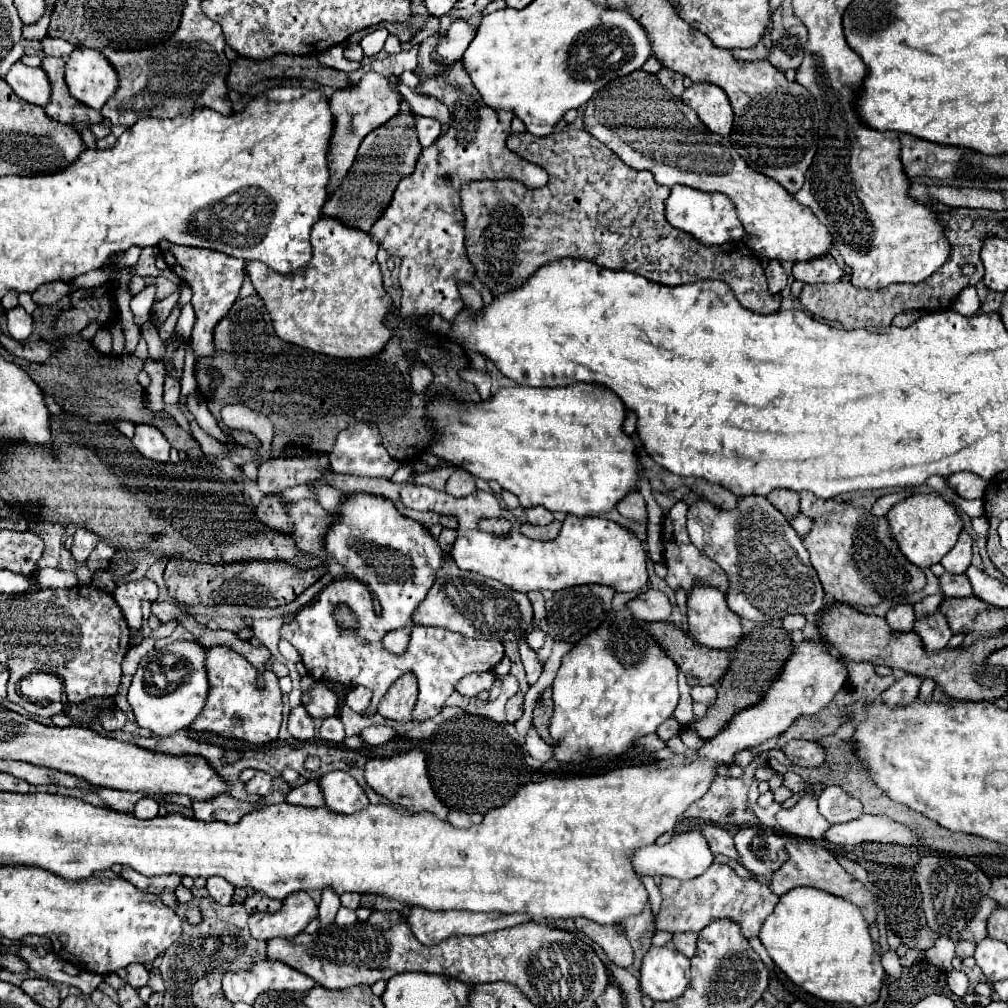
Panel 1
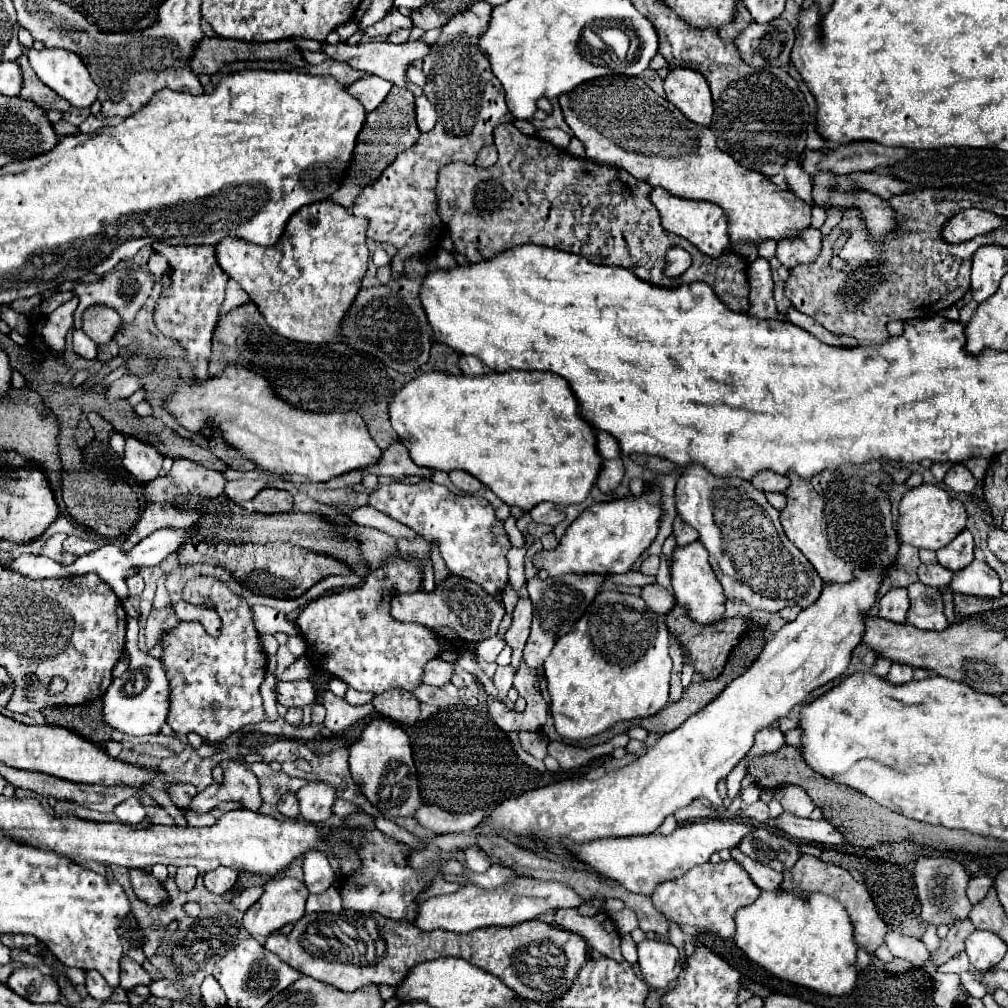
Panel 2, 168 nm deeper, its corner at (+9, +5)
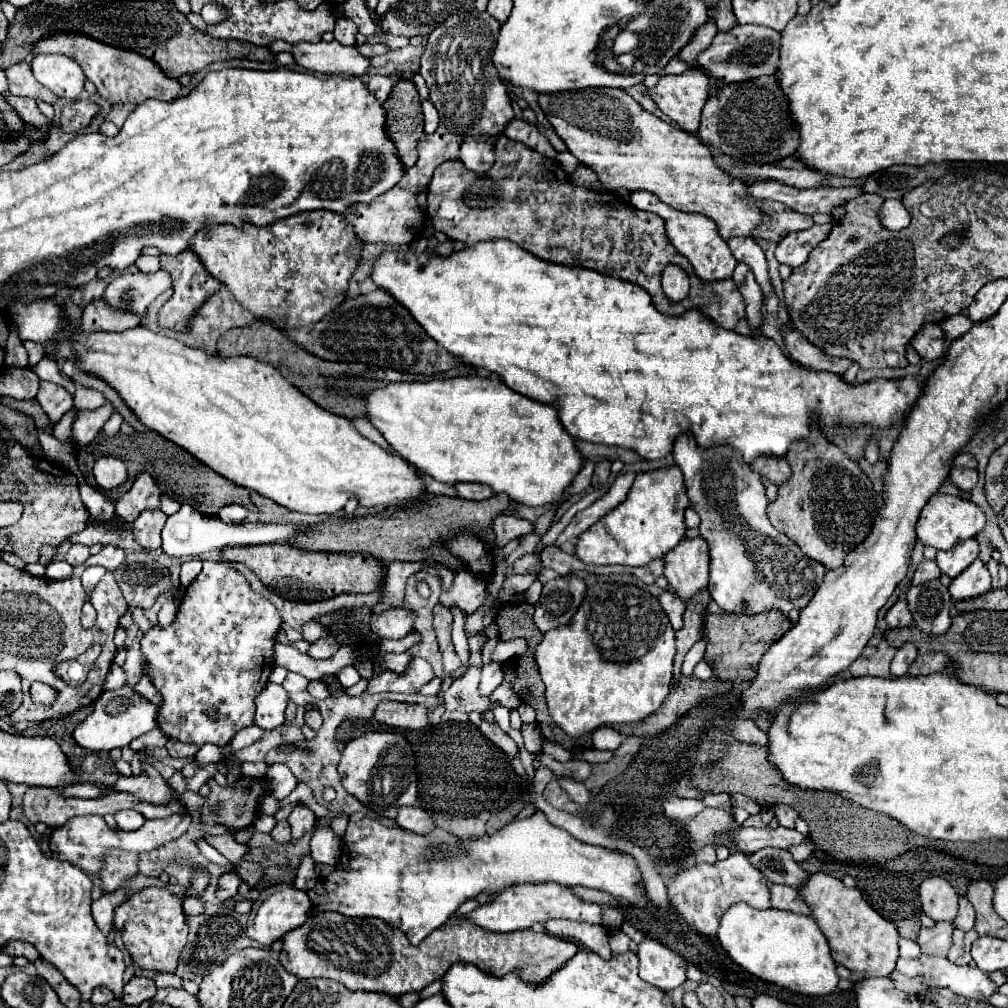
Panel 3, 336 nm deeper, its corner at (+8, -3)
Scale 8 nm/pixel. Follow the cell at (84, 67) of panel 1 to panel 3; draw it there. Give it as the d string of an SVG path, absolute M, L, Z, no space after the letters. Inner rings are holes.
M37 54L31 62L33 76L59 98L79 100L85 84L81 66L61 54Z

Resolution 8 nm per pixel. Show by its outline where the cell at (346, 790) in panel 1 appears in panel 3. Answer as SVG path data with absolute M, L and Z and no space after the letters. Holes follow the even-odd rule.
M297 804L287 820L291 824L293 838L301 838L305 832L313 832L315 824L317 824L315 812L309 806L305 806L305 804Z

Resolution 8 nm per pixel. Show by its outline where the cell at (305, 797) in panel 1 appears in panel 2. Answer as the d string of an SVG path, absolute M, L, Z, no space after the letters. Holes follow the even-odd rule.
M286 792L278 804L276 804L278 812L282 812L286 818L298 818L298 802L296 802L296 794Z

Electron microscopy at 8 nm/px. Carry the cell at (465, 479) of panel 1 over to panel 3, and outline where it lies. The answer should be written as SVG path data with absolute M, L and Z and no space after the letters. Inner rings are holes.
M459 482L455 484L457 496L465 500L487 500L493 496L493 490L483 484L469 484L469 482Z

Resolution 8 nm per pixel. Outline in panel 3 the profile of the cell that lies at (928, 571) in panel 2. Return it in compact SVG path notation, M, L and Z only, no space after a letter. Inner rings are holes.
M923 560L923 562L919 564L919 568L915 570L913 584L915 584L915 586L921 586L923 582L937 580L939 576L941 576L941 572L939 572L939 566L937 566L933 560Z

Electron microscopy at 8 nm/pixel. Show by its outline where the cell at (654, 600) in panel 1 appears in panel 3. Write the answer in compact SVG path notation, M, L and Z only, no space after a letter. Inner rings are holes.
M665 590L665 592L659 596L659 604L661 604L663 612L667 614L671 626L673 626L675 630L679 630L679 628L683 626L683 612L685 612L683 602L681 602L673 592Z

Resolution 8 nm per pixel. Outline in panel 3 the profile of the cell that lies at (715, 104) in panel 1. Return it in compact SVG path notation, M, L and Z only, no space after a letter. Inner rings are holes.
M689 68L679 76L661 76L651 90L657 106L685 132L697 134L703 106L709 98L709 78Z

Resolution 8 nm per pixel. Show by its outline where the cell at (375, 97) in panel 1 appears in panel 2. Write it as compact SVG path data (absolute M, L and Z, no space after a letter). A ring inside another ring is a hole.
M364 76L358 82L348 86L350 94L364 104L366 112L372 112L386 98L390 88L392 88L392 84L378 76Z

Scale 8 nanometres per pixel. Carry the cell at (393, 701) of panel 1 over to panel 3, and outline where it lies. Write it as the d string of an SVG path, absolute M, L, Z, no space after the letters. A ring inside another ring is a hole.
M383 700L375 710L375 720L393 728L419 730L427 726L427 708L421 704L403 704Z

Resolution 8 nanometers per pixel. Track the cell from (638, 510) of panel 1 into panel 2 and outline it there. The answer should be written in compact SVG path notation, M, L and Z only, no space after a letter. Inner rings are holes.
M602 460L602 468L596 480L596 486L602 492L610 492L614 488L618 488L618 484L622 482L624 476L624 468L622 468L622 460Z

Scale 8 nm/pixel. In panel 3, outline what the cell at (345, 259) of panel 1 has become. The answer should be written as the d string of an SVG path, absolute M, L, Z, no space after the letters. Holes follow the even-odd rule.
M331 210L301 212L277 220L261 230L253 226L245 230L235 226L209 226L197 232L191 240L191 250L201 258L203 266L233 292L237 302L255 316L269 320L279 328L313 326L329 314L329 310L339 306L339 302L345 300L345 294L339 290L347 290L355 268L361 264L361 248L363 244L353 232L351 222L347 222L343 214Z

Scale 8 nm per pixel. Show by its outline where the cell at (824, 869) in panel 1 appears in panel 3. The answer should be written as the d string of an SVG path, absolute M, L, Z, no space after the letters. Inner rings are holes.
M815 872L809 876L809 880L799 886L799 894L807 906L811 906L811 918L817 922L817 926L823 930L823 934L829 940L831 950L835 952L835 960L849 970L853 970L853 982L863 978L875 978L875 976L889 976L895 968L895 960L899 958L897 940L899 934L895 926L881 918L863 898L863 894L857 888L845 886L841 880Z

